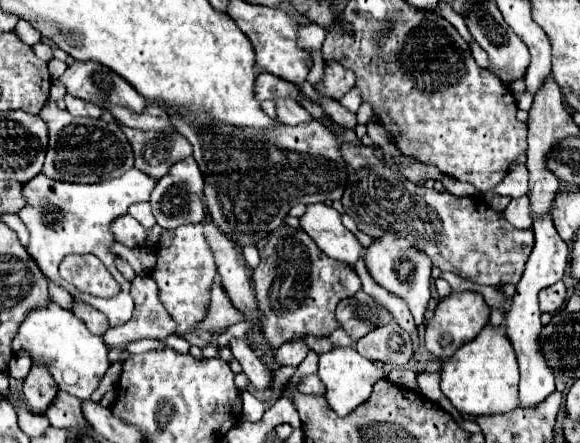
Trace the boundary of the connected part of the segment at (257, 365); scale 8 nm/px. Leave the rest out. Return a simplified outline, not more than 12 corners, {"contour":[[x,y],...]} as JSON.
{"contour":[[233,338],[233,356],[255,390],[267,390],[269,366],[245,344]]}

